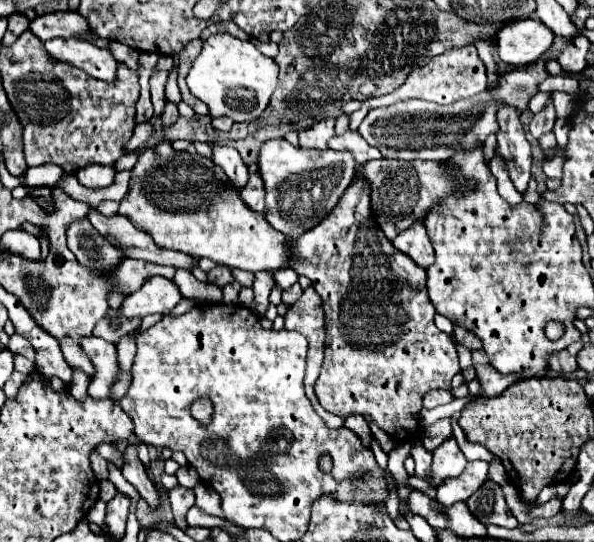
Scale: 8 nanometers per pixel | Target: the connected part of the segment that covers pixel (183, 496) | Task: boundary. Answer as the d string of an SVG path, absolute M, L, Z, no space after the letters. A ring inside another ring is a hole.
M175 486L173 490L169 490L169 502L171 502L171 508L173 508L177 524L185 526L185 514L195 504L193 490L191 488L183 488L183 486Z

